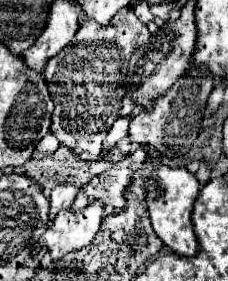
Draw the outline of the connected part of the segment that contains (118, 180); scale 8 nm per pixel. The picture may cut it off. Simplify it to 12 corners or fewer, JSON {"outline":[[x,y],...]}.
{"outline":[[147,147],[113,163],[85,184],[73,210],[95,200],[105,216],[125,206],[123,190],[148,156]]}

